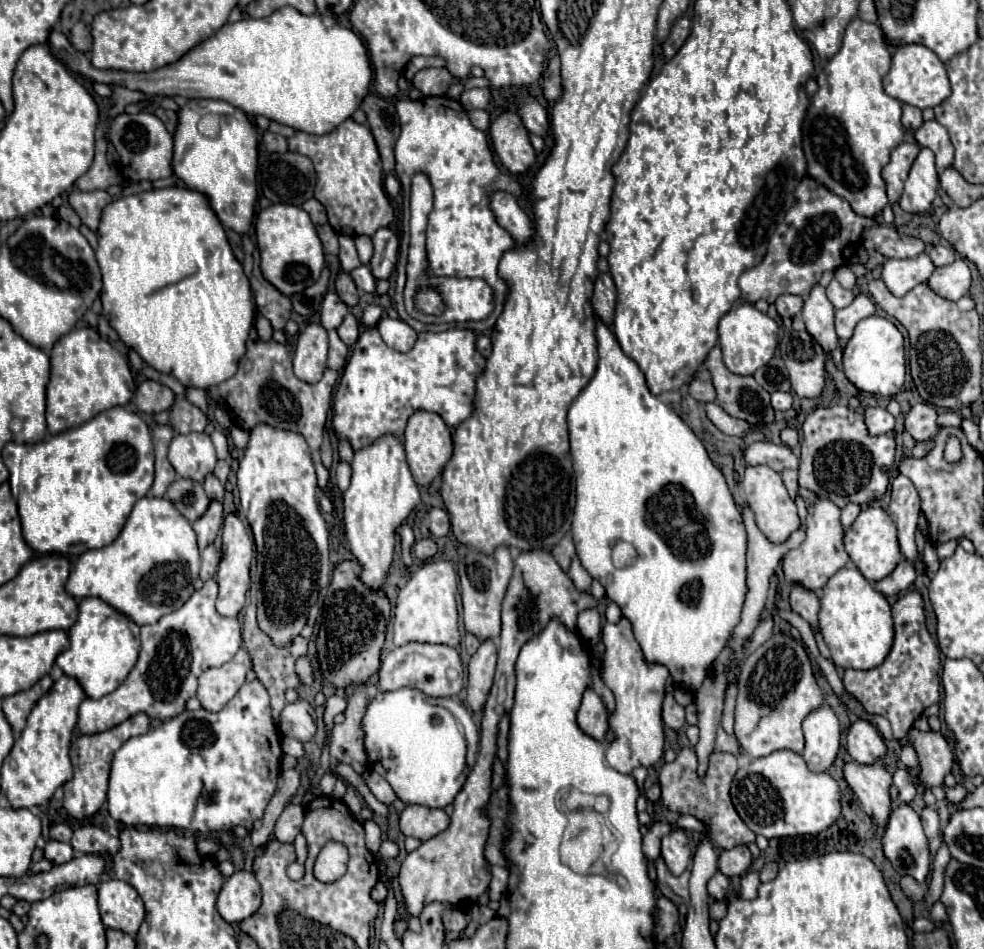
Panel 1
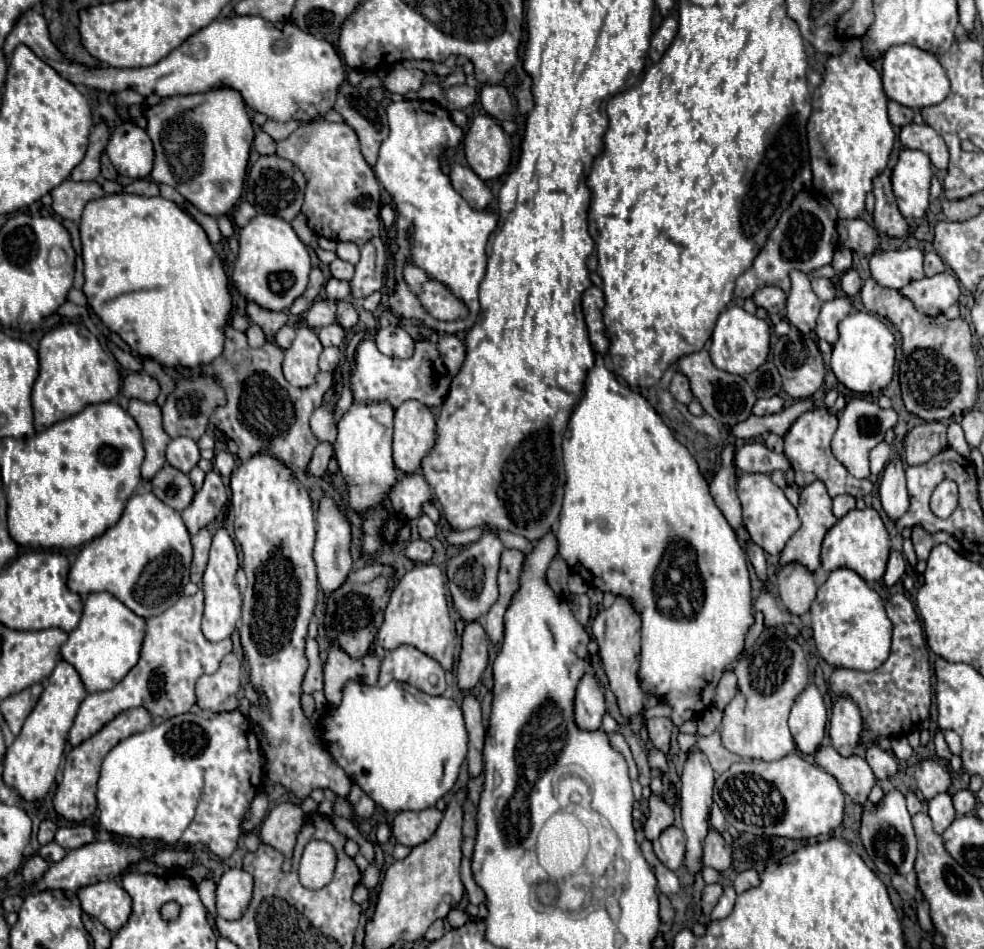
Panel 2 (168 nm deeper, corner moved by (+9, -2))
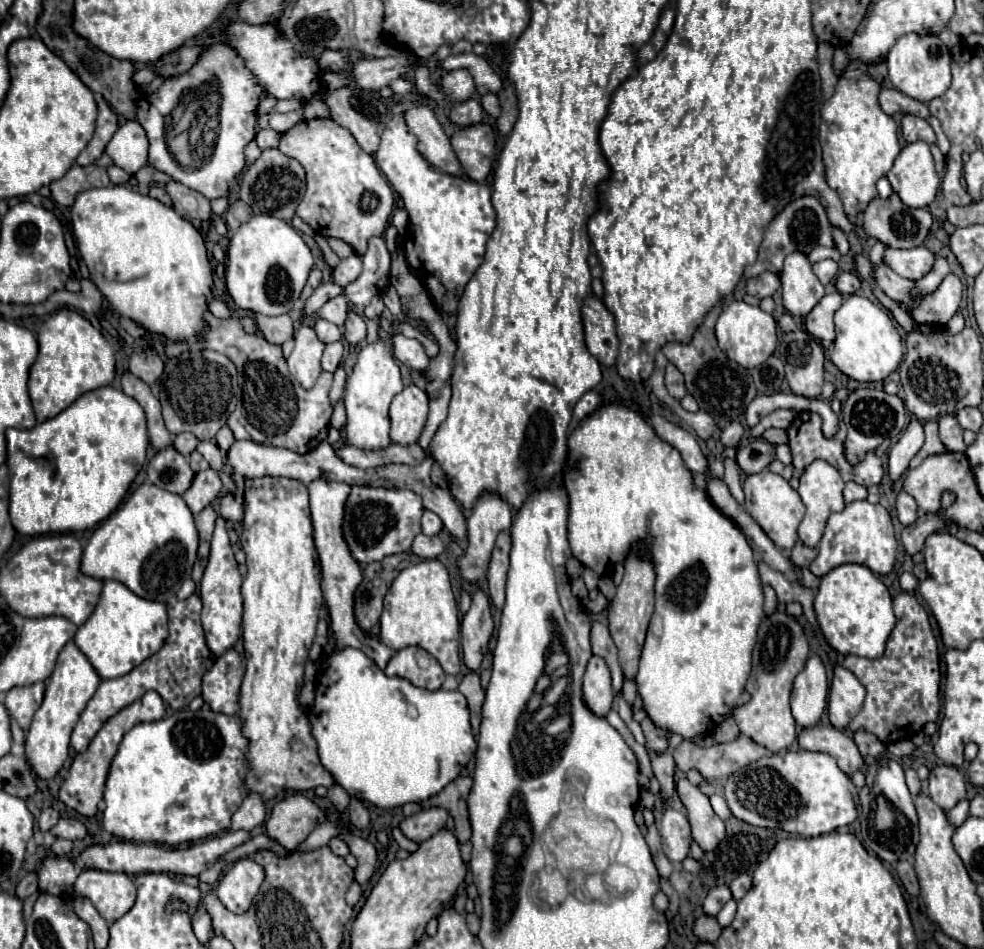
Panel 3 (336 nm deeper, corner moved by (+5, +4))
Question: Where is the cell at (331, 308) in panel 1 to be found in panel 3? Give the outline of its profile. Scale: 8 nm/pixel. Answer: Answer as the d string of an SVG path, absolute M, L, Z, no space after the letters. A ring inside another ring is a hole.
M337 295L337 297L329 299L329 301L317 311L317 315L319 315L321 319L327 319L327 321L339 325L339 327L343 329L343 323L345 323L345 315L347 315L347 311L349 311L347 297L345 297L345 295Z

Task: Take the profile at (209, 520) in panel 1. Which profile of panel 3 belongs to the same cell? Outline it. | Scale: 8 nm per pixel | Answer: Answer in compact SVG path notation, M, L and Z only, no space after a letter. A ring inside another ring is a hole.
M205 469L195 475L193 485L185 491L183 499L193 515L199 515L207 505L211 505L221 493L221 479L215 469Z

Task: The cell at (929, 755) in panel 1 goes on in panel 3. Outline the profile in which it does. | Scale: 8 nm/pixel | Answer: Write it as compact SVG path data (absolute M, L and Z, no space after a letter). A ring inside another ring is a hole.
M935 765L929 771L929 795L943 811L949 811L965 797L963 775L951 765Z

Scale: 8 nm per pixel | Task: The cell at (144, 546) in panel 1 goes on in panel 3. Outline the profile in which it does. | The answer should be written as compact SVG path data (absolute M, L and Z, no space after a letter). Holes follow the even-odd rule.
M143 483L95 529L83 551L81 571L95 579L115 579L143 599L171 603L183 581L191 577L195 559L197 529L183 497Z

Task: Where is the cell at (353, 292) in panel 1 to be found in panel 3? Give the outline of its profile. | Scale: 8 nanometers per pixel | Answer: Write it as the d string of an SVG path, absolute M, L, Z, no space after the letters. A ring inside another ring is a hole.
M355 311L347 313L347 321L345 321L345 339L351 345L357 345L365 339L365 321L361 315L357 315Z

